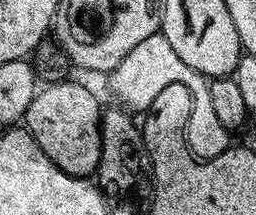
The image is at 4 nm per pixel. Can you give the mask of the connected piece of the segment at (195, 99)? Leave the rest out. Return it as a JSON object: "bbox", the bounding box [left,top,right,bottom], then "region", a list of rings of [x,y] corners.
{"bbox":[108,31,231,159],"region":[[[161,31],[144,39],[144,43],[138,44],[137,47],[132,47],[132,51],[128,51],[128,55],[124,55],[122,62],[114,68],[113,73],[109,74],[108,81],[111,91],[123,101],[119,102],[127,110],[138,115],[145,114],[152,99],[156,99],[156,95],[160,95],[160,91],[168,87],[168,83],[184,83],[184,87],[188,87],[190,92],[188,98],[190,106],[186,118],[186,145],[190,148],[190,152],[199,159],[205,159],[220,155],[225,149],[231,148],[231,130],[226,129],[224,123],[220,123],[220,119],[216,119],[208,96],[207,78],[192,71],[192,67],[188,67],[188,63],[184,63],[184,59],[176,55],[172,43],[164,39]]]}

